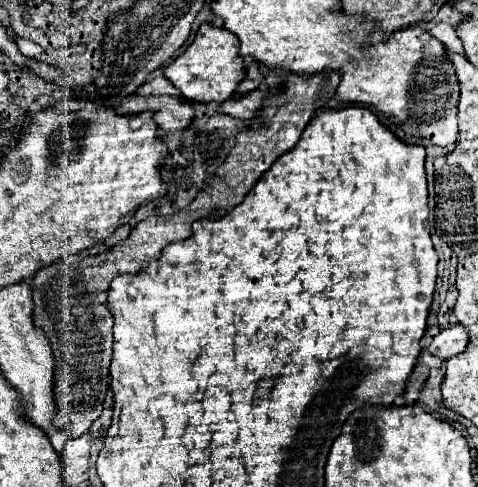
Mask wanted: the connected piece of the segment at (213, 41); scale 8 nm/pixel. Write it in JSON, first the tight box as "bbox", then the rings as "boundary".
{"bbox":[164,23,244,103],"boundary":[[[202,23],[192,45],[164,67],[164,75],[190,101],[222,103],[236,91],[236,85],[244,79],[244,59],[240,57],[238,49],[240,41],[234,33],[210,23]]]}

